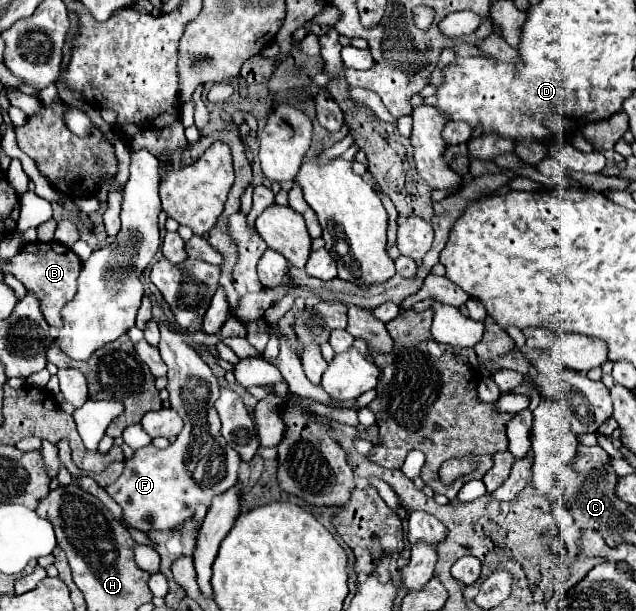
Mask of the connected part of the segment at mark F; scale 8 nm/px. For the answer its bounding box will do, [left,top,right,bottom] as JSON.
[106,327,240,531]

